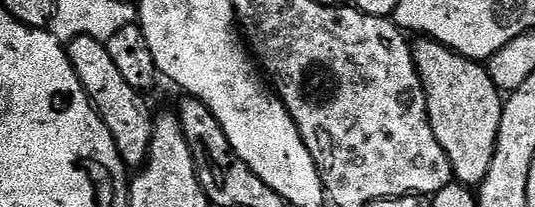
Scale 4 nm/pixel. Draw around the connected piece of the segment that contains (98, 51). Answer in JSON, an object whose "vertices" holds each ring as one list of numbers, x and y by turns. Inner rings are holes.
{"vertices":[[86,35,71,40,66,44,66,48,69,61,89,101,95,106,95,112,101,117,105,129,109,129,113,145,117,145,117,153,128,168,142,168,147,161,147,151,151,147,151,135,155,132,155,119,143,100,146,99,144,92,133,89,133,85,125,82,125,77,121,77,117,64,109,57,106,42]]}

